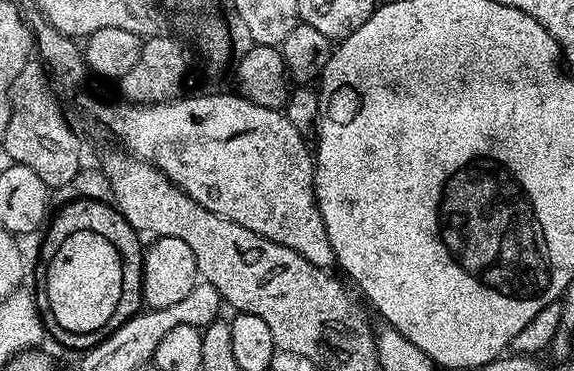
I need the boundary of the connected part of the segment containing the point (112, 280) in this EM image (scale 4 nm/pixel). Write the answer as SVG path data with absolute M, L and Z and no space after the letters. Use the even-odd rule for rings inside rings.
M72 233L72 237L64 241L45 266L48 300L60 327L72 333L90 335L105 329L120 298L121 255L115 246L99 233Z

